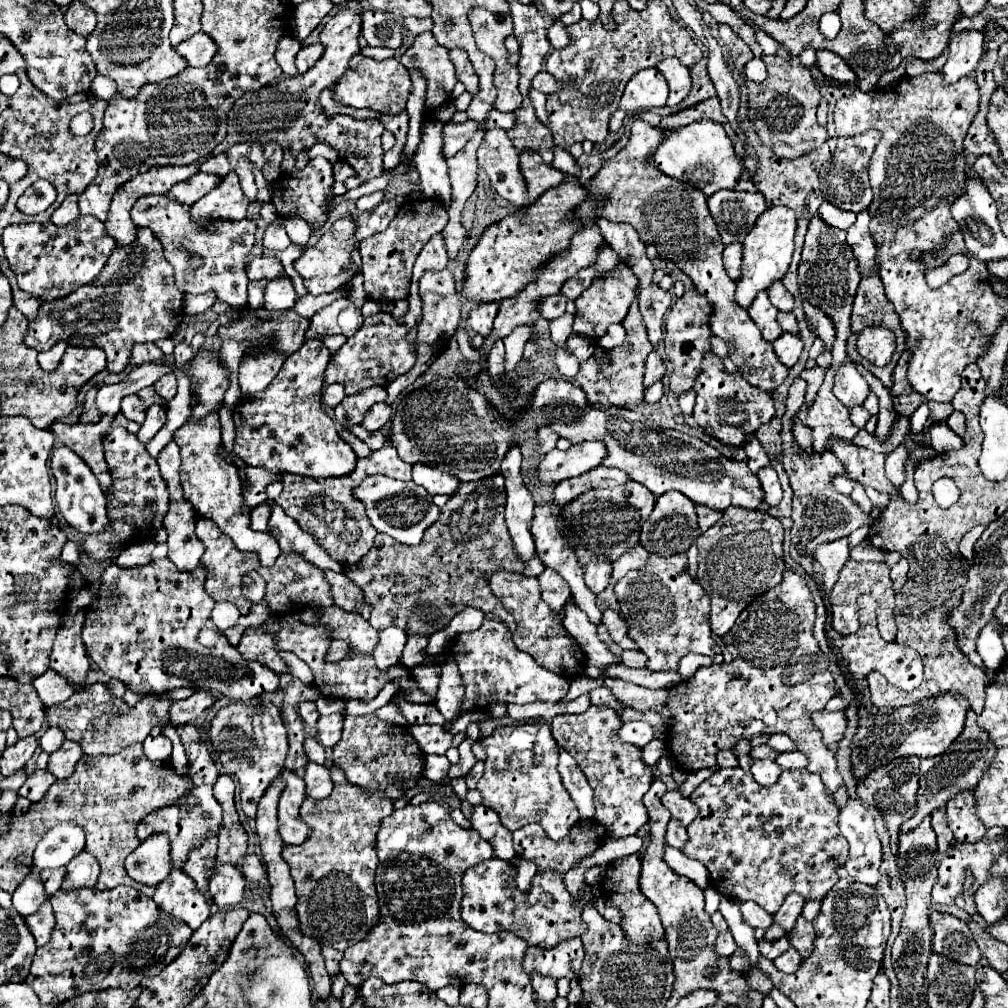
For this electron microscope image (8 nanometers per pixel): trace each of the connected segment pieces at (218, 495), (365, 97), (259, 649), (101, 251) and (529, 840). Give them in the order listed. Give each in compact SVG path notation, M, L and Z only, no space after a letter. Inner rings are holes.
M216 414L204 418L204 422L188 420L176 434L176 444L180 446L182 466L180 466L180 480L184 490L184 500L188 500L196 512L204 518L216 522L216 526L232 538L240 552L254 552L260 558L262 566L272 566L280 554L278 542L268 532L254 532L250 528L250 508L244 504L242 498L242 484L238 478L238 470L232 464L226 464L218 456L218 446L222 444L220 438L220 420Z
M358 52L352 56L348 70L334 82L332 98L338 104L352 106L352 108L372 108L380 114L400 114L406 110L410 86L412 86L412 82L408 76L408 68L404 68L396 58L376 62Z
M248 628L244 632L240 646L238 646L242 658L246 660L256 660L262 666L268 666L276 674L286 674L290 672L288 664L280 658L278 650L274 648L274 636L266 628Z
M78 216L68 226L18 224L8 226L4 234L4 250L18 286L44 300L56 300L72 294L84 284L90 284L108 262L116 242L108 238L106 228L92 216Z
M586 820L586 824L584 824L584 822L574 824L572 830L568 832L568 836L566 836L564 840L558 840L558 842L556 842L556 840L550 840L550 838L546 836L546 832L542 830L540 824L528 824L528 826L524 826L524 828L520 828L520 830L514 832L514 850L516 850L516 856L520 856L520 858L532 858L532 860L536 862L538 870L548 870L548 868L552 868L552 870L562 870L562 872L566 872L566 870L572 870L582 858L592 856L594 850L596 850L606 838L608 838L608 834L606 834L604 826L602 826L602 830L600 830L600 824L598 824L596 820Z

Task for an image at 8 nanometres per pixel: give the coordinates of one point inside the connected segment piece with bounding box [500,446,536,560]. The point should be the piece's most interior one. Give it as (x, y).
(519, 505)

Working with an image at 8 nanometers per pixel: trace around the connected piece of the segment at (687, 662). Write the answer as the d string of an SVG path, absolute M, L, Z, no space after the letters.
M686 654L686 656L680 660L680 668L678 668L678 672L680 672L680 676L682 676L684 680L688 680L688 678L692 678L692 676L696 674L698 668L702 668L702 666L710 666L710 664L712 664L712 658L710 658L710 656Z

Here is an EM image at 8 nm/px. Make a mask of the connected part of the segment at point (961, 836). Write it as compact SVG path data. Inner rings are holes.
M964 790L948 800L948 822L954 838L960 842L976 842L986 834L986 826L976 814L976 794L974 790Z

